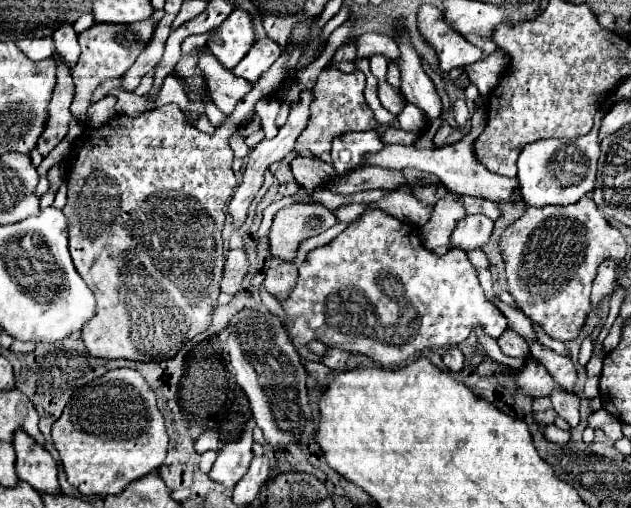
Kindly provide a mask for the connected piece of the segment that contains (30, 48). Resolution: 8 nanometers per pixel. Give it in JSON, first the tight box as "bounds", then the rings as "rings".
{"bounds":[16,38,56,60],"rings":[[[24,38],[16,44],[32,60],[46,60],[56,52],[52,38]]]}

